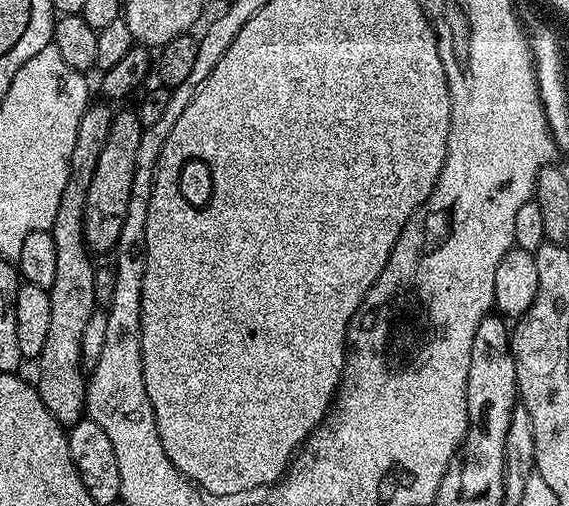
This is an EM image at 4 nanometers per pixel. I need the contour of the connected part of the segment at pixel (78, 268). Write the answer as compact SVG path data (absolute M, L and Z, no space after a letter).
M102 100L97 101L91 101L84 116L80 116L80 128L76 128L76 144L72 144L72 156L68 164L68 184L64 184L56 220L49 229L52 240L56 240L56 280L52 280L49 289L52 316L48 340L44 340L44 348L36 359L36 389L40 400L44 400L44 408L52 412L52 416L63 428L69 428L81 420L86 408L88 378L84 370L82 374L84 361L81 341L88 318L96 311L92 292L96 262L91 251L86 249L84 208L88 204L88 184L92 184L92 175L96 173L100 152L104 152L104 144L108 144L108 132L112 132L112 120L116 113L115 107L110 107L113 105Z

